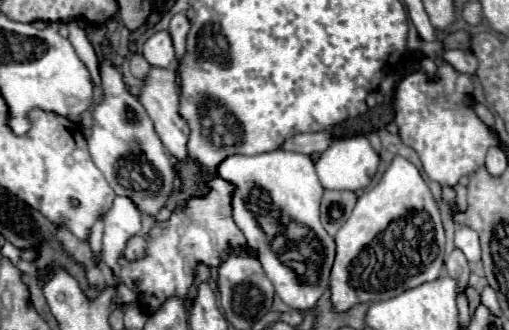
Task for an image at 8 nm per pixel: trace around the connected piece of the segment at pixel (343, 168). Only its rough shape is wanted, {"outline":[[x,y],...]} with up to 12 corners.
{"outline":[[366,137],[336,141],[316,161],[324,189],[370,185],[380,157]]}

